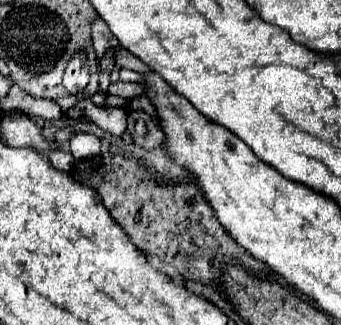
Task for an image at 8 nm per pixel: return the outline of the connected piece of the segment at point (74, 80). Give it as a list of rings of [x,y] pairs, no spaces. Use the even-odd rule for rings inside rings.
[[[73,54],[63,74],[63,86],[69,94],[79,94],[81,90],[85,90],[87,84],[89,84],[89,66],[85,62],[85,54]]]

